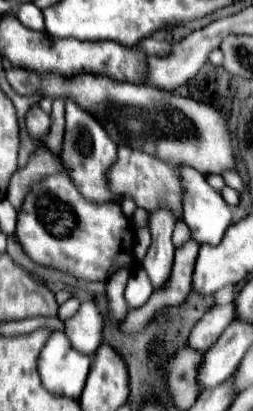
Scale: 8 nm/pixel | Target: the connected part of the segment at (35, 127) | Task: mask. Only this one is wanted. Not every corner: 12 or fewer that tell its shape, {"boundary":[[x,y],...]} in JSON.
{"boundary":[[40,106],[26,116],[32,138],[42,138],[50,130],[50,116]]}

